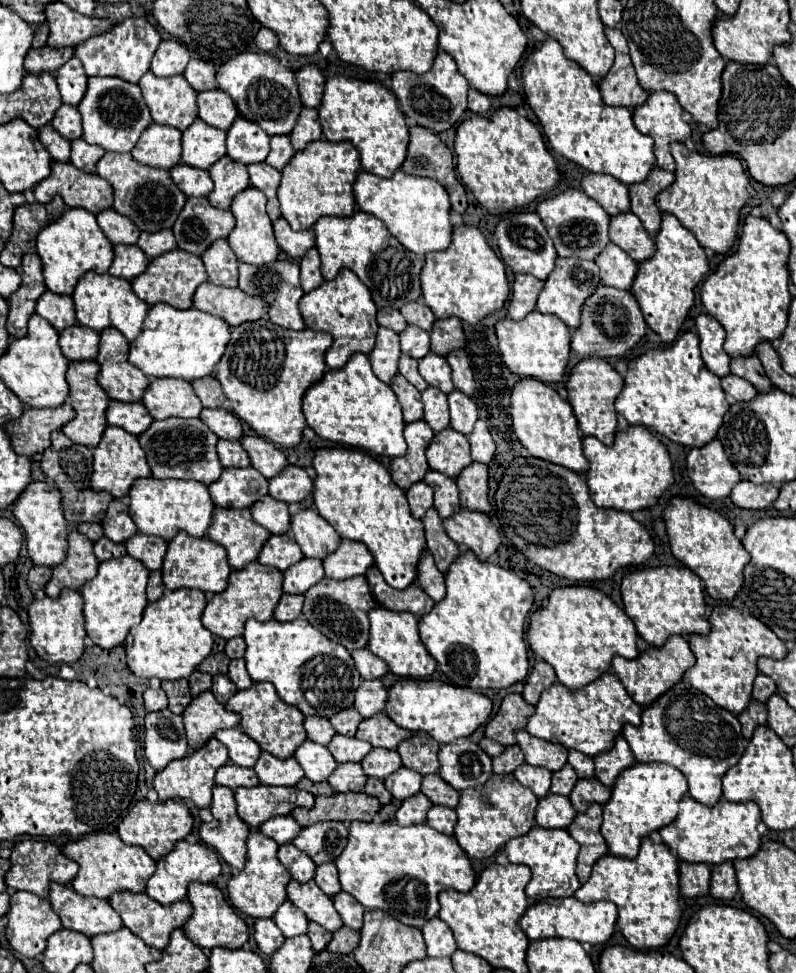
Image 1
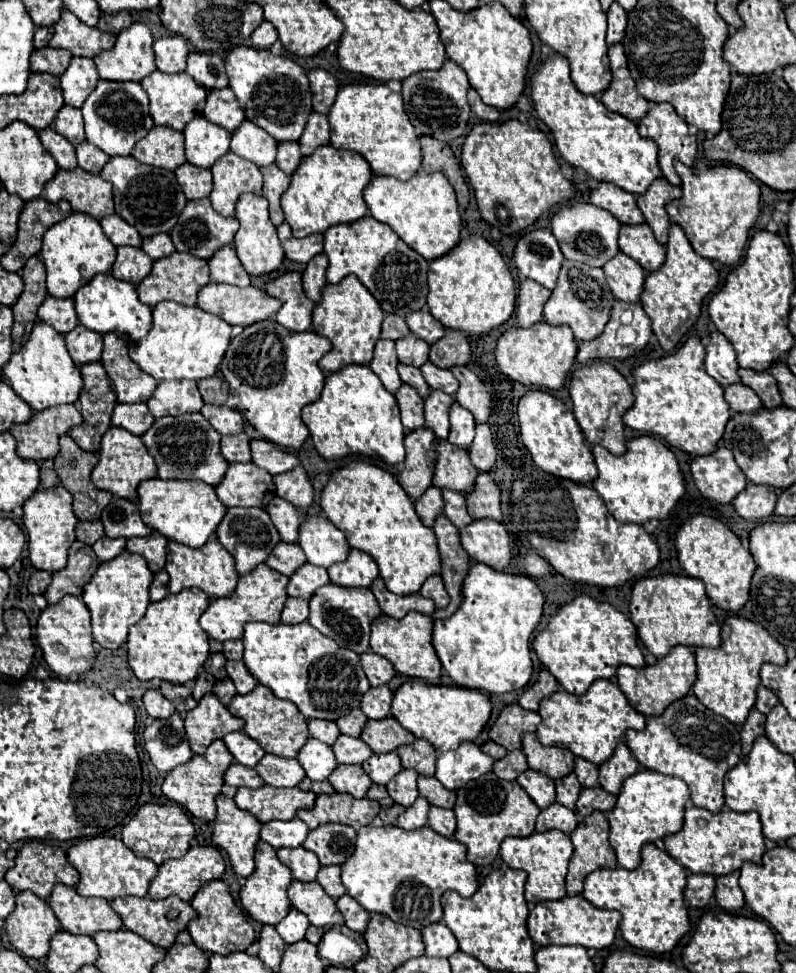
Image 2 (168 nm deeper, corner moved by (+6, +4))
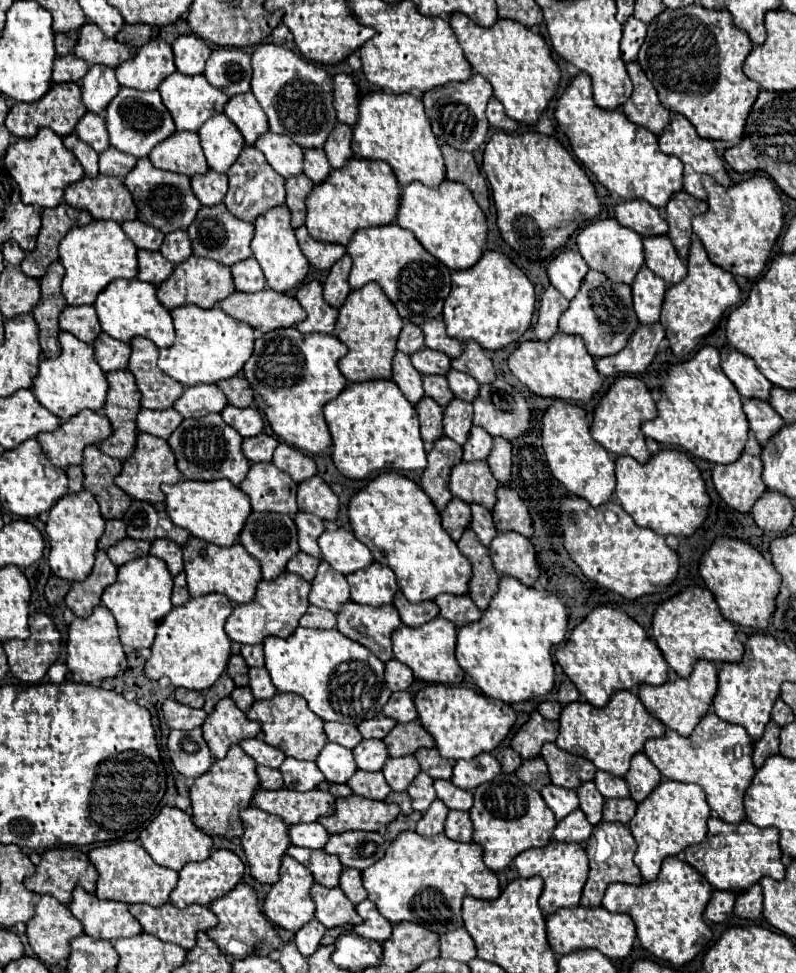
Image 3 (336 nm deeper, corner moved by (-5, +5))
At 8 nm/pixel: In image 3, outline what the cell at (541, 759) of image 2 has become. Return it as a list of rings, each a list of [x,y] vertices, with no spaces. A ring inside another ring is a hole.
[[[547,743],[543,747],[541,757],[545,759],[551,781],[557,783],[557,787],[577,789],[581,783],[591,781],[597,771],[591,761],[587,761],[583,757],[575,757],[575,755],[559,749],[555,743]]]

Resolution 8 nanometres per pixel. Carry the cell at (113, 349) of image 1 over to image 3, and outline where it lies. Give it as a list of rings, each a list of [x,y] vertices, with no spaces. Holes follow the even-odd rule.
[[[137,337],[131,341],[133,353],[129,359],[129,371],[135,375],[141,391],[141,405],[145,409],[169,409],[183,393],[183,385],[165,375],[159,365],[159,347],[149,339]]]

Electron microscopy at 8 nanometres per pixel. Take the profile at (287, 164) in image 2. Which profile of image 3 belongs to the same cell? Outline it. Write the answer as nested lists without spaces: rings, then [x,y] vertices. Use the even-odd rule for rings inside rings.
[[[311,149],[305,151],[305,163],[303,163],[303,173],[315,181],[315,185],[323,183],[327,175],[331,173],[331,165],[327,163],[327,155],[323,149]]]

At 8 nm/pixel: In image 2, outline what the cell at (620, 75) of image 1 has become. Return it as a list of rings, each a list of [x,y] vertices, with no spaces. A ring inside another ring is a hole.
[[[612,44],[612,48],[608,50],[608,58],[614,78],[612,84],[606,88],[606,92],[600,94],[600,102],[608,110],[624,114],[632,122],[636,122],[650,110],[650,102],[636,92],[636,84],[628,72],[622,44]]]

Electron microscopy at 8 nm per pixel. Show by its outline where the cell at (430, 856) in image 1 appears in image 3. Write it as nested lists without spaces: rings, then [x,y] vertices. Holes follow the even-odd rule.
[[[403,831],[387,847],[383,859],[363,871],[363,887],[379,913],[391,923],[411,921],[437,935],[463,927],[461,905],[465,897],[493,901],[501,895],[499,879],[485,867],[477,843],[451,841],[443,833],[423,837],[415,831]]]

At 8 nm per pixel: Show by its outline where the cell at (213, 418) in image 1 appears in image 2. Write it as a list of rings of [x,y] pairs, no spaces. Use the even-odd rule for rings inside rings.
[[[204,404],[200,414],[212,424],[214,430],[224,434],[240,434],[244,428],[244,418],[238,410],[232,410],[228,406],[212,406]]]

